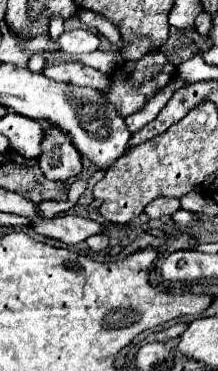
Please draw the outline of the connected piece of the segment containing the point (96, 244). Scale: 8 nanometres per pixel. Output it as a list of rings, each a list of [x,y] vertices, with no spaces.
[[[95,234],[95,236],[89,236],[85,242],[87,242],[87,246],[89,246],[91,250],[105,250],[105,248],[109,246],[107,234]]]

